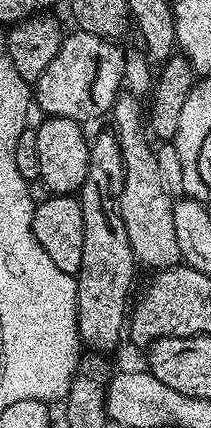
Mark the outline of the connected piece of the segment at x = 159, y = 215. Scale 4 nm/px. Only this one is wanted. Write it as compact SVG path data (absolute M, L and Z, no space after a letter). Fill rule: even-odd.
M119 94L114 100L112 108L114 124L112 124L112 130L120 141L120 153L124 161L124 189L120 193L118 204L120 205L120 217L124 217L124 229L128 229L128 245L132 245L134 258L141 266L143 263L144 266L150 267L149 269L177 267L179 266L182 254L180 253L180 245L176 241L176 228L172 222L174 199L160 185L160 170L157 165L155 148L152 145L150 147L151 140L144 130L143 106L141 109L136 96L126 94Z

